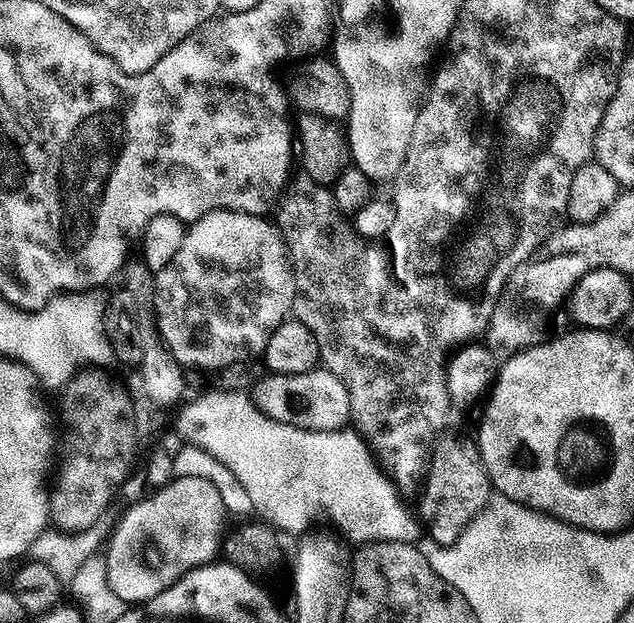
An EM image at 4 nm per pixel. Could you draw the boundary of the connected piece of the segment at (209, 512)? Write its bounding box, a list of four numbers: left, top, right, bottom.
[103,476,227,604]

